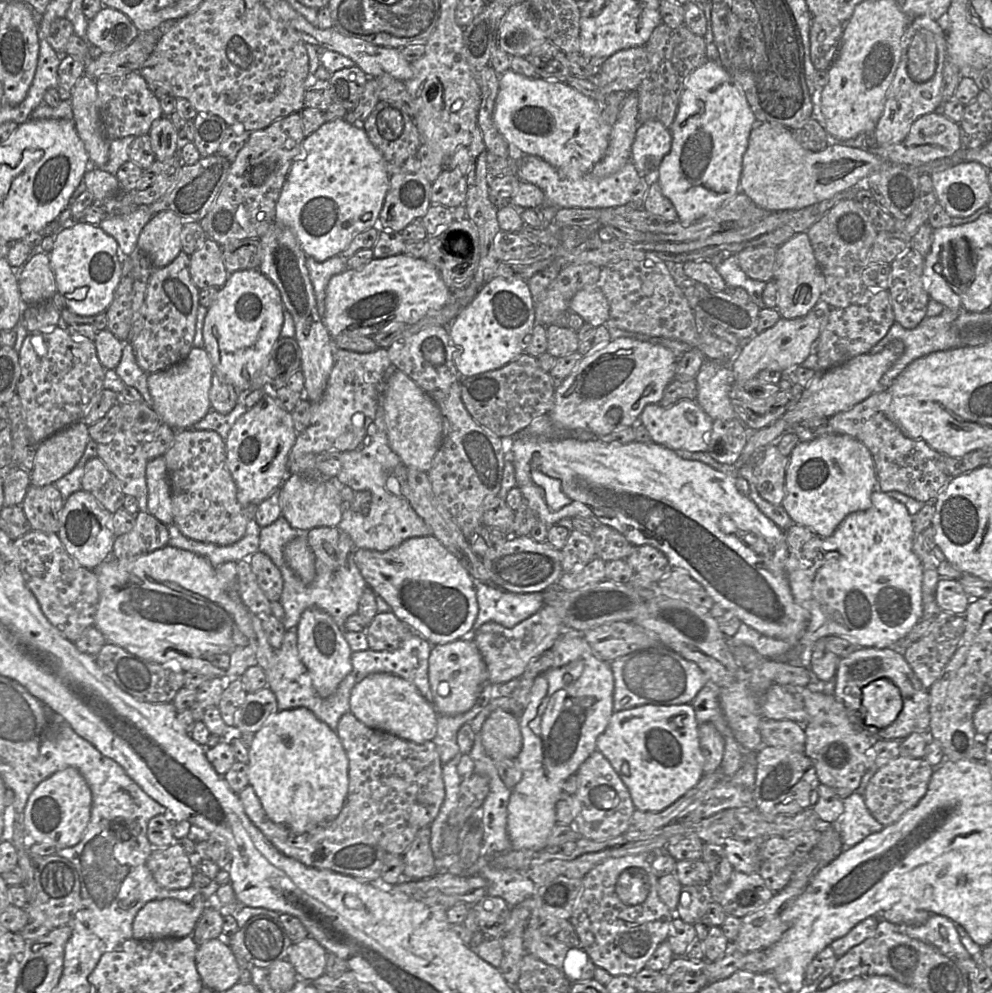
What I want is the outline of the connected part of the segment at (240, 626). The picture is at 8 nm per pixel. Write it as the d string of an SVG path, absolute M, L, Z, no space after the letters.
M167 545L136 559L118 560L110 557L93 571L97 575L99 589L99 602L95 615L94 627L101 631L106 638L107 643L120 646L139 658L162 665L170 665L172 667L180 668L185 673L195 671L211 678L226 679L227 685L228 683L241 678L250 666L257 665L254 652L254 633L250 620L251 612L241 601L239 593L236 591L227 591L221 587L221 583L217 578L216 568L204 557Z

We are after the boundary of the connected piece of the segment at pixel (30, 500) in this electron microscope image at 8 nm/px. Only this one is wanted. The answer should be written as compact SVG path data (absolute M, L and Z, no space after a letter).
M54 484L31 485L22 503L32 530L57 534L60 530L60 512L65 501Z

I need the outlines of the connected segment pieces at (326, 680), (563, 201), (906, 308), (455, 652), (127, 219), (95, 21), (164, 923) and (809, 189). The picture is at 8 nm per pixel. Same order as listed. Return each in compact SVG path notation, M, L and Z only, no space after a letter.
M306 609L301 615L296 631L299 655L311 676L312 684L320 697L327 698L351 672L353 652L332 617L320 609Z
M509 144L509 156L518 161L517 176L523 182L538 186L544 193L542 207L556 208L610 208L622 206L631 201L634 188L640 176L632 162L628 162L618 172L606 176L596 177L587 173L579 179L564 178L548 162L540 157L527 155L513 145Z
M909 249L891 264L890 303L895 322L914 329L926 317L930 296L923 284L924 257Z
M470 637L432 645L428 659L428 679L434 709L437 713L448 716L469 711L475 704L481 688L489 682L486 664Z
M140 205L129 214L108 215L98 226L117 241L121 256L127 257L138 249L141 230L153 215L149 205Z
M104 6L89 20L86 41L102 53L115 53L128 47L139 33L124 13Z
M176 899L153 900L146 903L132 923L133 938L183 938L191 936L201 913L191 904Z
M771 122L757 123L743 155L739 191L766 211L797 210L819 203L837 193L862 184L886 162L868 149L831 143L819 152L803 148L792 131Z

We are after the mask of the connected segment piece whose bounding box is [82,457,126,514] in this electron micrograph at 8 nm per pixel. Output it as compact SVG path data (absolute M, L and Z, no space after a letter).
M99 457L87 461L82 478L82 489L91 493L112 514L124 508L126 495L122 492L116 477Z

